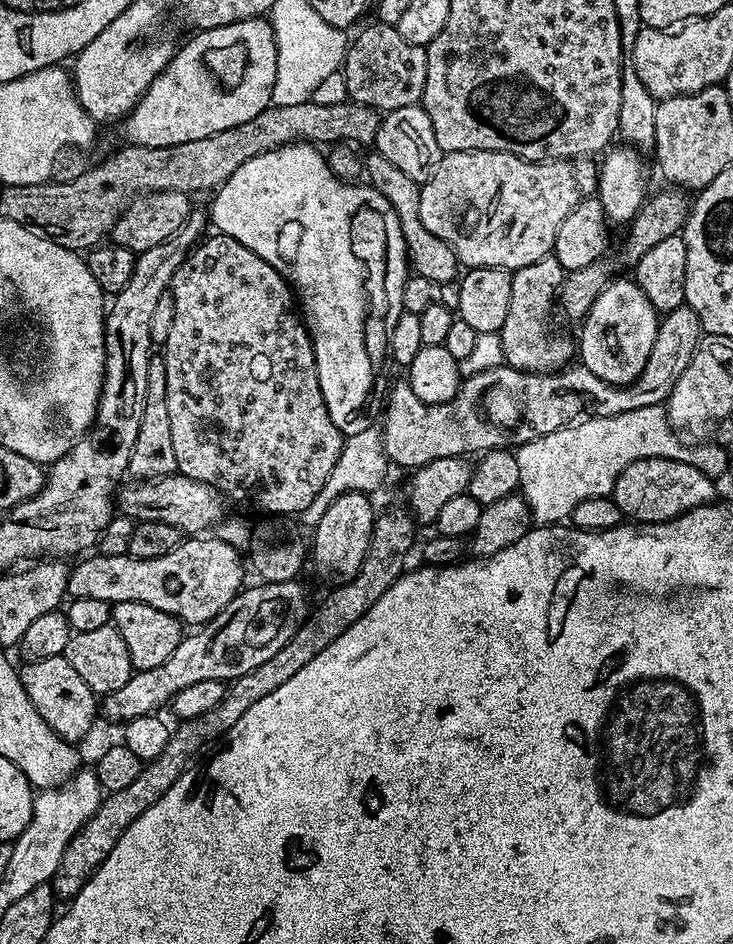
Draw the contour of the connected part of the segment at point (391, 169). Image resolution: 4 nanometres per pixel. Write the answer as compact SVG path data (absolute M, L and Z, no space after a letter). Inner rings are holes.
M379 154L367 157L366 176L372 187L383 194L386 202L390 202L390 206L394 206L394 214L398 214L398 222L402 226L402 234L408 247L411 271L415 275L417 272L422 279L429 280L432 286L439 286L457 279L458 261L454 250L446 242L442 242L442 238L430 234L430 230L426 230L422 226L422 218L418 214L421 185L415 180L406 178L406 174L402 174L402 170L398 170L398 166L394 166L394 162L390 162L390 158Z

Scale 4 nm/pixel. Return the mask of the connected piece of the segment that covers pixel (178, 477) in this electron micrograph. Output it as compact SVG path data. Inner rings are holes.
M179 472L170 476L163 476L159 480L153 481L152 486L148 484L130 484L130 487L121 489L118 496L119 511L129 516L133 520L152 520L164 521L167 525L172 525L184 534L200 534L206 528L211 529L216 523L219 523L223 517L222 502L223 499L218 497L215 489L209 487L208 484L198 483L198 481L184 476Z

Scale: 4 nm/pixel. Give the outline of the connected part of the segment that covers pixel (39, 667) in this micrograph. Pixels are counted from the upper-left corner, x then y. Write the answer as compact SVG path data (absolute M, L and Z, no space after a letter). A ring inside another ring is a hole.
M63 655L29 660L24 666L19 669L20 680L38 714L49 724L54 734L67 742L79 743L78 740L91 730L96 712L98 716L97 693L92 692L86 682L82 682L82 677Z

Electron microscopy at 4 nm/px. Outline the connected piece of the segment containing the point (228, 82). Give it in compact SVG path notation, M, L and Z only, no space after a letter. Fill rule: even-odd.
M255 16L230 26L206 28L195 33L193 40L181 43L169 64L160 71L158 78L146 90L146 94L123 121L124 132L131 143L157 148L178 146L182 142L194 142L218 130L230 130L230 126L242 126L257 114L262 114L272 104L272 91L278 56L275 36L267 19Z

